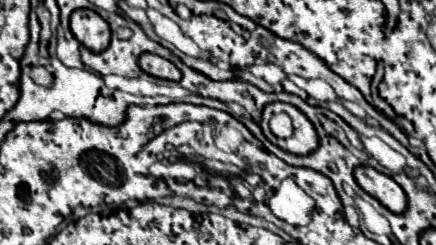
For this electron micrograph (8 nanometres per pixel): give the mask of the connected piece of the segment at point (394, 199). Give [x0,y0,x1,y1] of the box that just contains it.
[354,166,406,212]

